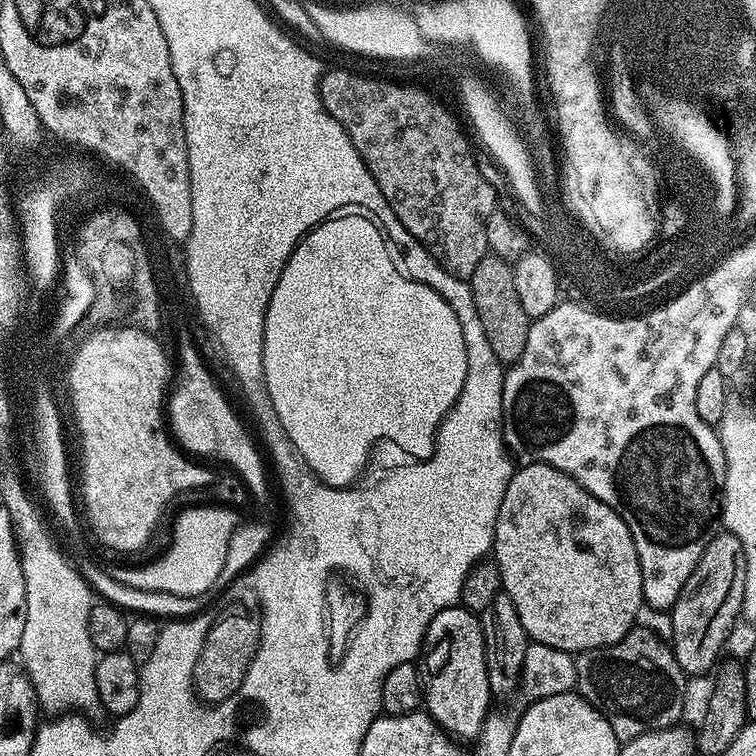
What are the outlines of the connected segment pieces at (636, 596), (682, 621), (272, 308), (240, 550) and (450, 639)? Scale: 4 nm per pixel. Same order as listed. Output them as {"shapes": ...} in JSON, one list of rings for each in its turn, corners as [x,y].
{"shapes":[[[[528,462],[520,467],[513,471],[510,482],[506,486],[506,494],[502,498],[502,506],[498,510],[496,529],[492,539],[492,552],[494,553],[494,562],[500,571],[502,592],[512,600],[529,641],[542,646],[554,646],[554,650],[573,654],[589,652],[592,648],[605,648],[618,642],[624,635],[632,631],[635,625],[635,614],[644,604],[642,566],[638,562],[638,550],[634,546],[634,538],[630,534],[627,522],[618,515],[615,508],[606,506],[606,502],[594,498],[594,494],[587,492],[574,478],[570,478],[554,466]]],[[[721,531],[706,546],[699,566],[690,574],[678,602],[670,609],[673,622],[670,647],[678,666],[689,677],[700,676],[715,666],[736,619],[741,619],[745,590],[746,550],[734,533]]],[[[341,213],[323,219],[300,239],[274,286],[264,319],[264,382],[274,402],[276,417],[298,452],[302,452],[303,457],[320,462],[324,476],[331,479],[332,484],[344,484],[360,471],[369,444],[379,436],[392,437],[392,440],[399,441],[404,448],[412,449],[417,455],[432,455],[440,423],[454,406],[462,390],[462,382],[466,382],[466,341],[462,339],[462,326],[458,326],[454,310],[446,306],[437,292],[394,270],[394,262],[390,262],[384,235],[378,226],[374,222],[350,221]]],[[[245,521],[236,527],[230,538],[230,544],[228,544],[225,564],[222,566],[218,578],[216,578],[214,587],[208,589],[208,591],[201,594],[201,596],[178,597],[166,592],[138,590],[138,588],[132,588],[113,580],[110,571],[106,568],[103,569],[92,560],[79,561],[78,571],[84,580],[87,581],[89,587],[92,588],[99,597],[102,597],[107,603],[124,608],[125,611],[131,612],[132,610],[133,612],[131,613],[150,615],[154,618],[168,616],[164,618],[172,620],[187,619],[199,612],[203,612],[205,608],[211,607],[219,597],[218,591],[226,587],[240,572],[242,574],[244,571],[247,571],[256,560],[267,551],[273,538],[274,535],[272,536],[271,530],[264,524],[246,523]]],[[[453,606],[442,610],[430,622],[422,645],[422,704],[429,716],[457,741],[475,741],[479,737],[485,720],[490,715],[488,703],[494,697],[487,681],[487,656],[484,649],[481,617],[463,606]]]]}

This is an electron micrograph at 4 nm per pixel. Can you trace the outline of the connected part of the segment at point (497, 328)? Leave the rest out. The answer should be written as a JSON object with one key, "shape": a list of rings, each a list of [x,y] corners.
{"shape":[[[486,255],[478,266],[474,266],[474,274],[470,277],[474,306],[478,306],[478,318],[482,318],[482,327],[486,329],[486,339],[494,354],[498,354],[501,364],[511,366],[526,348],[530,317],[522,310],[522,302],[518,302],[518,290],[514,290],[514,274],[512,264],[500,256]]]}

